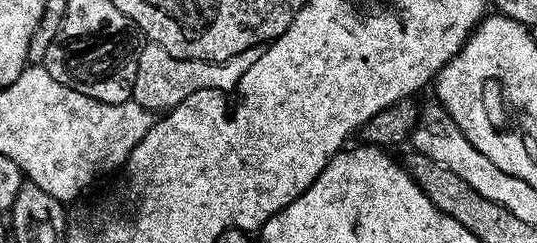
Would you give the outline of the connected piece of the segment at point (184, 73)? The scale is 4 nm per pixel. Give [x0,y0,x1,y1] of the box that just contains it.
[131,44,263,111]

